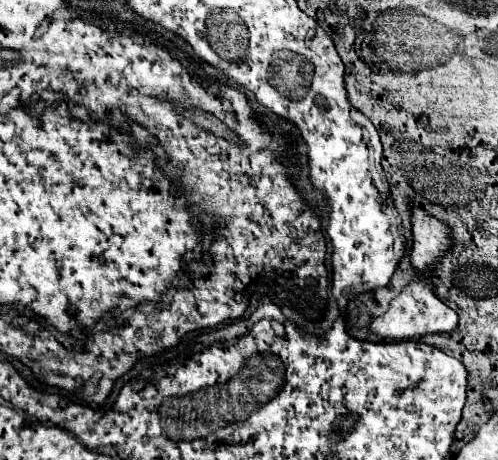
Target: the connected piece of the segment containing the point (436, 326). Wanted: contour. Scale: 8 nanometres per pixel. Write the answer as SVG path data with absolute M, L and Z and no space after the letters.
M412 281L396 299L390 301L388 311L382 317L376 317L370 323L370 333L382 337L382 339L414 339L414 337L424 337L430 333L450 333L458 327L458 315L444 305L440 299L436 299L432 285L428 281Z

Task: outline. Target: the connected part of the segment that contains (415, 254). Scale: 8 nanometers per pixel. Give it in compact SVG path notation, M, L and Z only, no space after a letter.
M420 207L412 209L412 263L416 269L424 271L436 263L436 259L450 247L448 227L422 213Z

